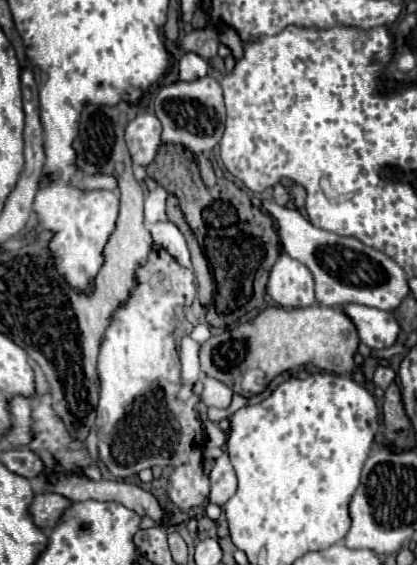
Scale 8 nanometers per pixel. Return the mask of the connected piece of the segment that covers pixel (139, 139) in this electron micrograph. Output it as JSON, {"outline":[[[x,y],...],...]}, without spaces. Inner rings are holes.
{"outline":[[[140,112],[126,126],[126,144],[132,156],[132,162],[138,166],[148,166],[160,146],[162,126],[152,112]]]}

